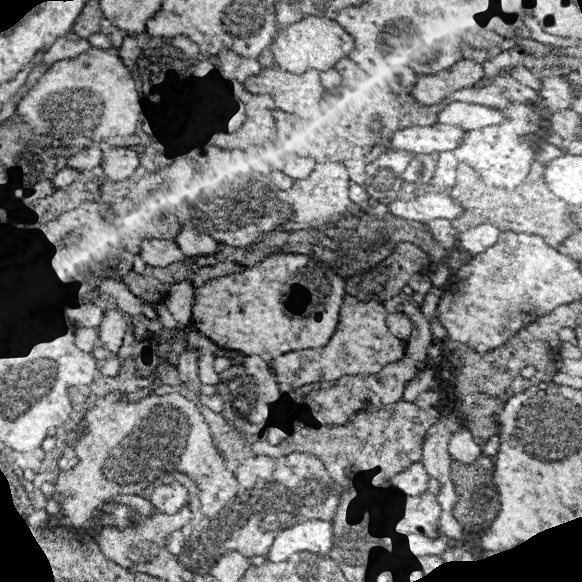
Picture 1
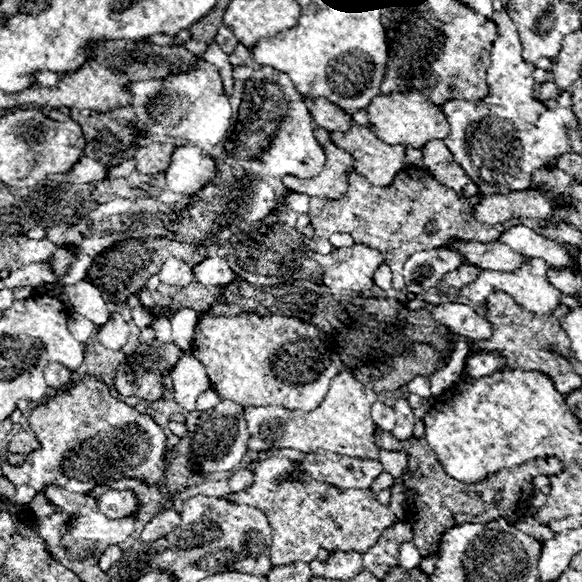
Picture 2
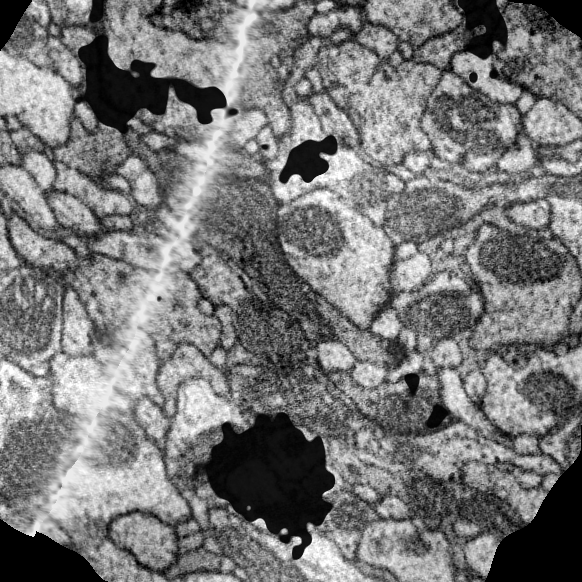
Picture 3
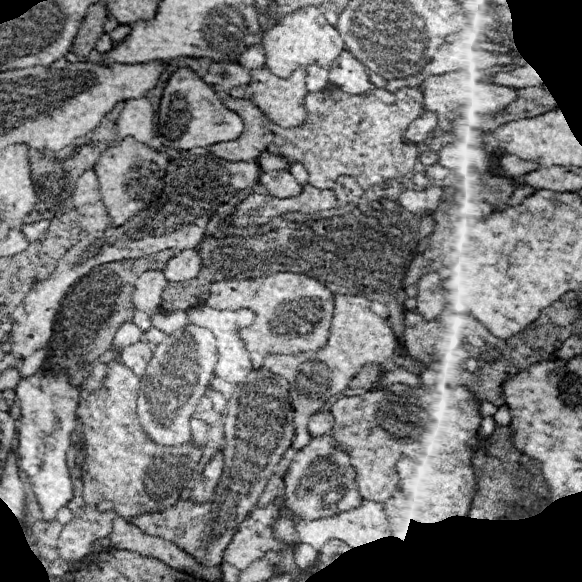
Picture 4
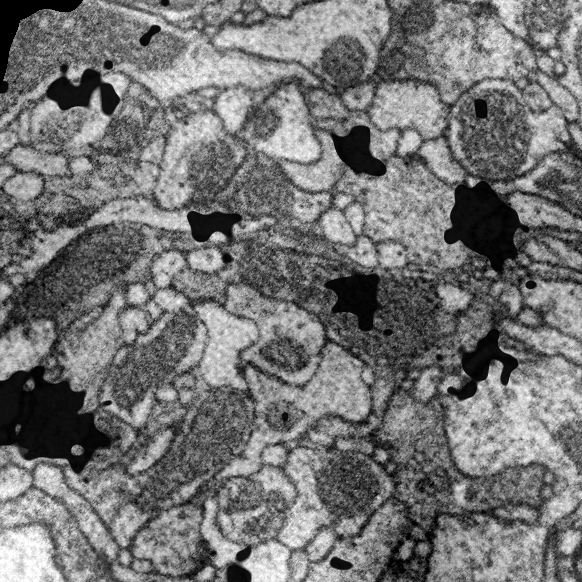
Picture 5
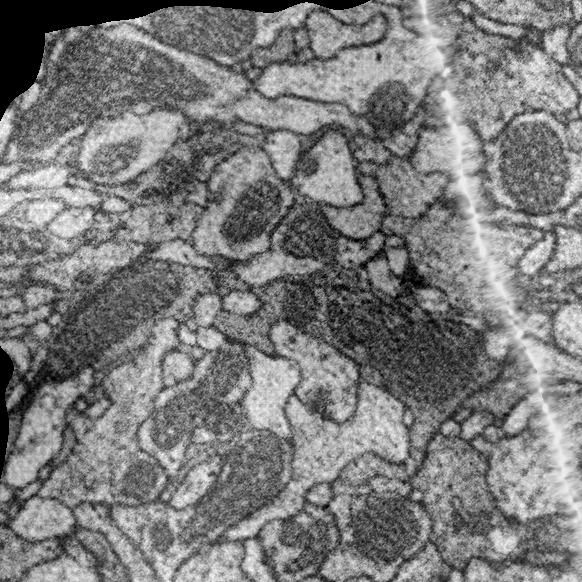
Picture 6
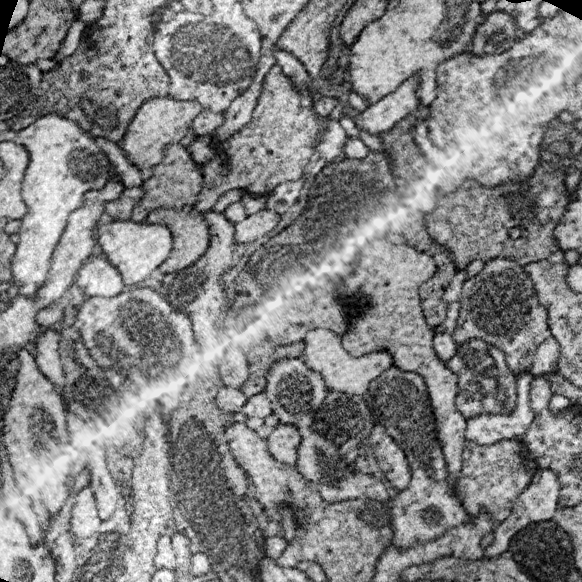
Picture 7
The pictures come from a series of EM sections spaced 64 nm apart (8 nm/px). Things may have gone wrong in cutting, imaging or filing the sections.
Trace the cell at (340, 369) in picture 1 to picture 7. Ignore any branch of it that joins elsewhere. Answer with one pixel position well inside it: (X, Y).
(383, 296)

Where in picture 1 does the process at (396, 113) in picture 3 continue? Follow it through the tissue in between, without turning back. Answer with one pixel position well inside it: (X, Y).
(381, 443)

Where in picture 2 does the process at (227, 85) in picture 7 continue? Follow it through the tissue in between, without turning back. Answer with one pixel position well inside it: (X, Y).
(500, 142)

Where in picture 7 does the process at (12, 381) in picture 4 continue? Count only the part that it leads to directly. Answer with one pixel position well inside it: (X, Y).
(201, 564)

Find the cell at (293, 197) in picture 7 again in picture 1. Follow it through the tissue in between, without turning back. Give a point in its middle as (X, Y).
(358, 194)

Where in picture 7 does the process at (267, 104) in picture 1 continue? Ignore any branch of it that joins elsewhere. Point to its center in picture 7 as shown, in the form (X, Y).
(191, 234)

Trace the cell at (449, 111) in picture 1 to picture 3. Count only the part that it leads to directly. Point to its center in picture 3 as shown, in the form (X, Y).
(16, 181)

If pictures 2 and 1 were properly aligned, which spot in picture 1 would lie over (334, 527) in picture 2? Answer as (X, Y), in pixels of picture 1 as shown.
(385, 444)

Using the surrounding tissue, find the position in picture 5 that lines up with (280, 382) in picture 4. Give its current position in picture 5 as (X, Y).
(250, 404)

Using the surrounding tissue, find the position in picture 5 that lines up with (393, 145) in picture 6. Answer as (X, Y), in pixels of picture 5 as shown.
(347, 102)

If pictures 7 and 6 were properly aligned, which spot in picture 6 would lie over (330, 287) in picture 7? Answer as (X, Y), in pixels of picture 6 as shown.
(341, 368)

